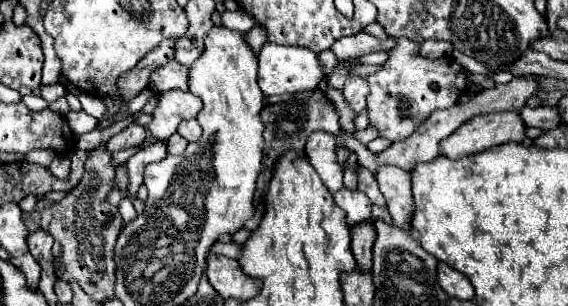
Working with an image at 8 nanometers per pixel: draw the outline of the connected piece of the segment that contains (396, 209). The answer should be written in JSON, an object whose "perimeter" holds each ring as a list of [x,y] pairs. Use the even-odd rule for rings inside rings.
{"perimeter":[[[385,165],[377,169],[377,183],[379,183],[383,197],[387,199],[393,225],[405,231],[411,231],[411,219],[413,219],[411,173],[395,165]]]}

